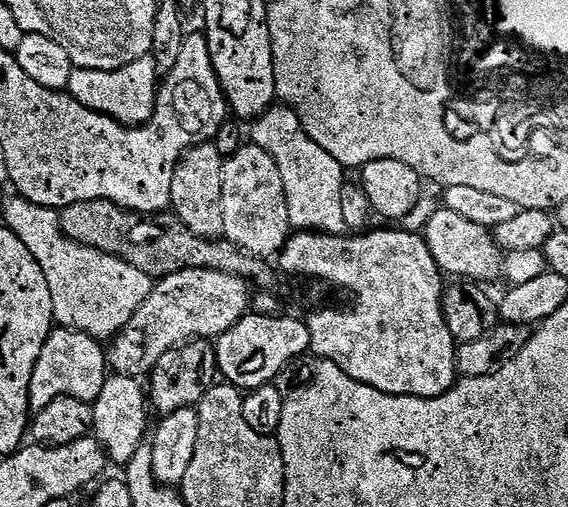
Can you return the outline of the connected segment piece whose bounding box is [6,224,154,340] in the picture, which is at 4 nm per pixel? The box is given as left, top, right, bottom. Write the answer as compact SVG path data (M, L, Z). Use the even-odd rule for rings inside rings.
M7 224L9 232L20 242L25 253L40 267L44 284L48 287L48 300L52 303L52 316L64 328L76 328L77 333L93 334L98 340L111 339L135 317L148 296L154 280L147 271L130 266L118 256L75 244L58 230L58 224Z

